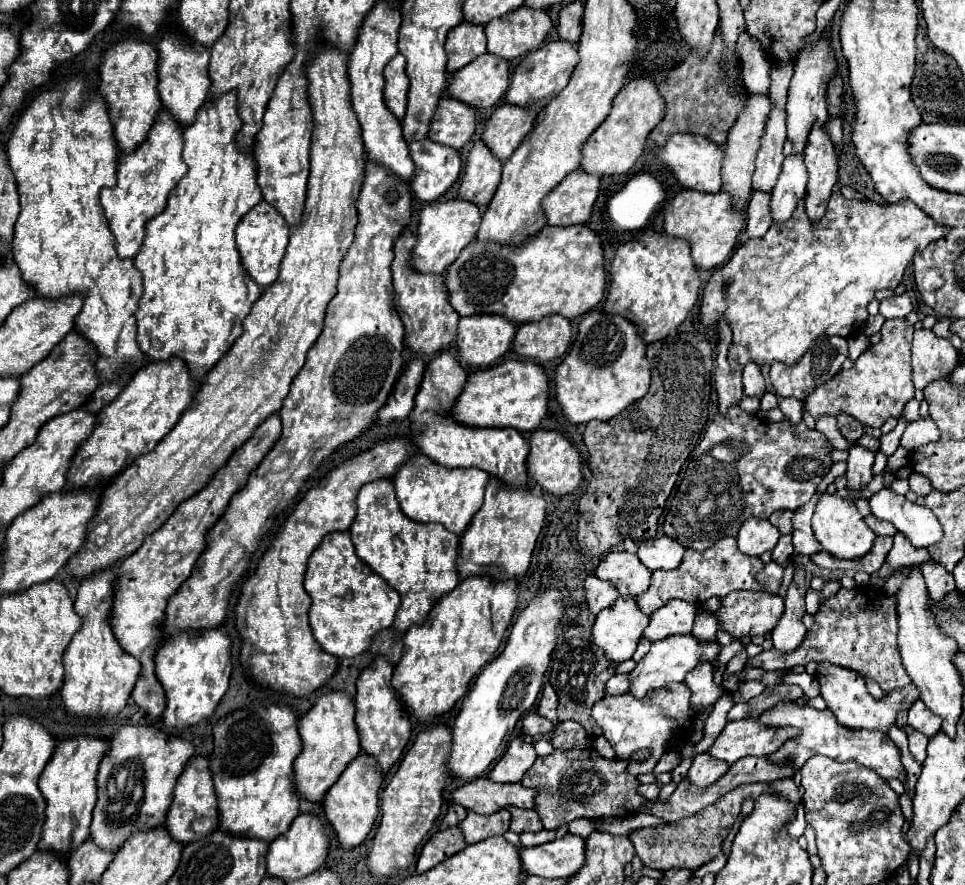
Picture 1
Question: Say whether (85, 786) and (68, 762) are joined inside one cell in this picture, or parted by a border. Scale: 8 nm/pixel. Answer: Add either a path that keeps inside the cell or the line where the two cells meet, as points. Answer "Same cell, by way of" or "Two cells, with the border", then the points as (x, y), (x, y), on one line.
Same cell, by way of (85, 785), (74, 780)

